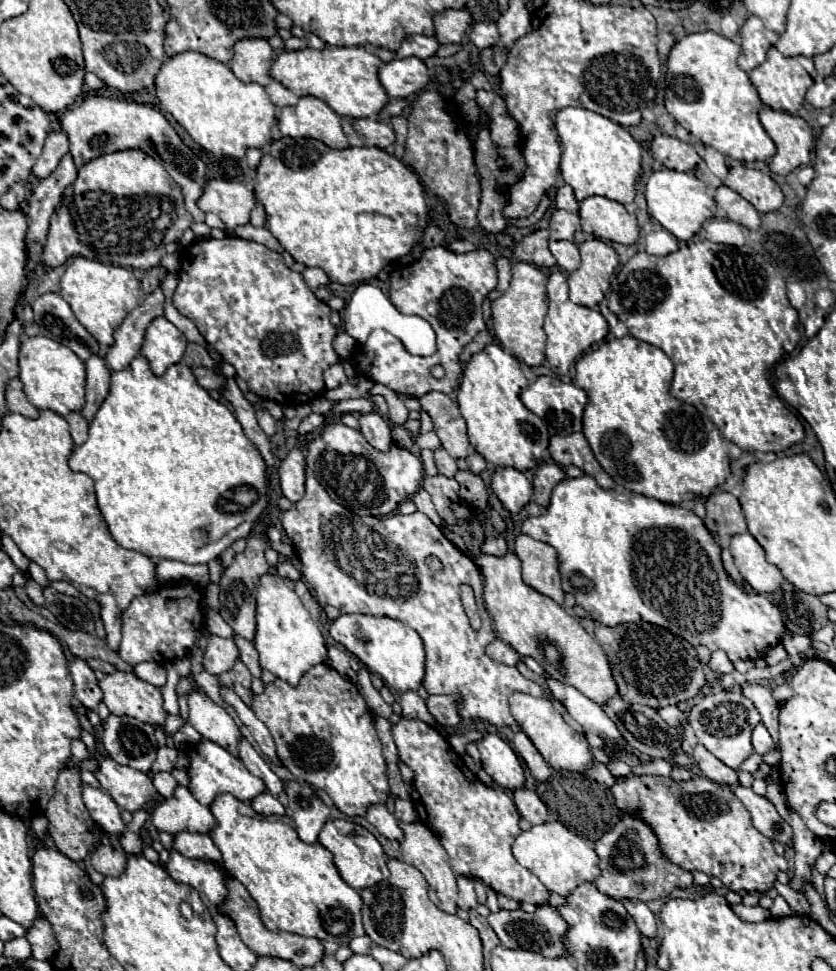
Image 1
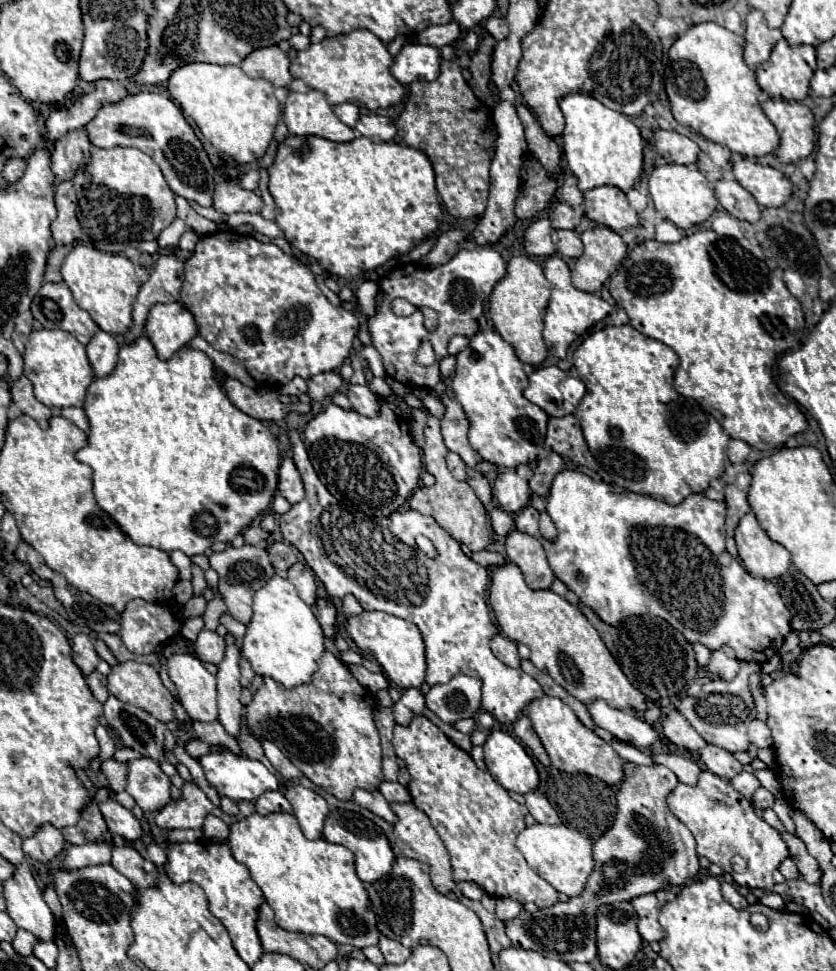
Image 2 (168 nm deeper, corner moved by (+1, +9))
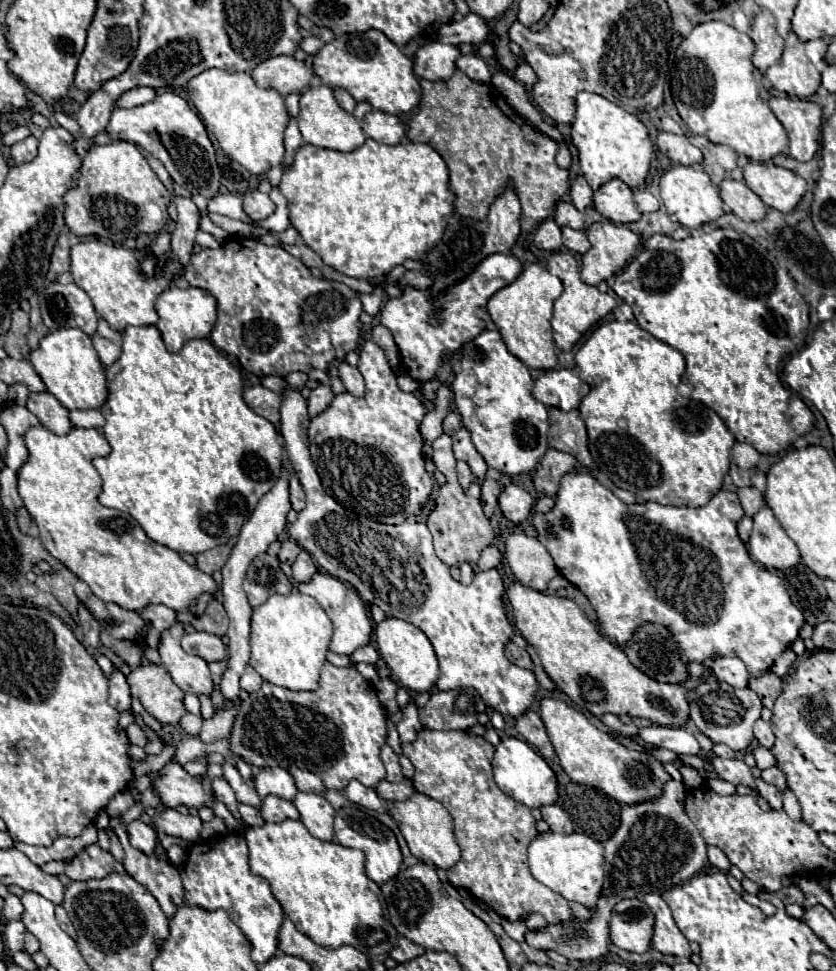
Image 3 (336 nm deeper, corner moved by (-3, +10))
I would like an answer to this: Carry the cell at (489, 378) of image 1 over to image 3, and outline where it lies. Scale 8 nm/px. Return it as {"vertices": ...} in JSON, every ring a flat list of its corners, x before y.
{"vertices":[[485,330,475,340,467,342,463,346,459,372,455,374,451,388,455,394,457,410,463,416,463,426,471,432,471,440,473,440,477,452,483,456,483,460,491,468,495,468,503,474,515,476,515,474,531,472,537,466,537,462,549,448,549,444,547,444,547,432,549,432,547,406,533,398,533,394,531,394,533,378,529,374,529,368,507,350,507,346,497,330]]}

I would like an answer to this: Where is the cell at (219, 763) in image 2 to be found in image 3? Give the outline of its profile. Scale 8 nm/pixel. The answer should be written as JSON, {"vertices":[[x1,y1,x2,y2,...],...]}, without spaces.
{"vertices":[[261,768,255,776,253,776,253,788,257,790,257,794,261,798,275,794,279,798,285,800,293,800,297,794,295,782,291,778,291,774,285,768]]}

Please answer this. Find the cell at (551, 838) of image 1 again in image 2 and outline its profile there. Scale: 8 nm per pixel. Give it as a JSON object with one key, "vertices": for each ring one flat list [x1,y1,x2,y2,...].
{"vertices":[[535,823,533,827,527,827,517,837,517,849,523,853,529,867,543,877,547,883,551,883,559,893,567,893,569,897,581,895,587,877,593,871,593,859,591,859,591,839,579,833,577,829,569,829,565,825,541,825]]}

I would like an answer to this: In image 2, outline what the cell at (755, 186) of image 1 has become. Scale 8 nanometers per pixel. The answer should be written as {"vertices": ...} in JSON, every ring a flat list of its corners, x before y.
{"vertices":[[749,159,735,161,733,175,763,207,781,207,793,193,791,181,781,171]]}

